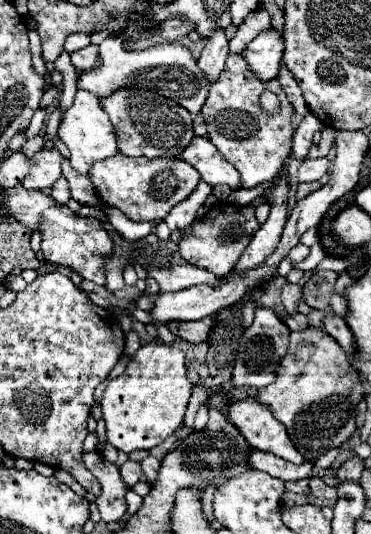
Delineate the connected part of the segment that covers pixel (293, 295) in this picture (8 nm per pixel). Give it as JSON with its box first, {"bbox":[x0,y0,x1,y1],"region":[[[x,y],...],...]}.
{"bbox":[282,283,302,315],"region":[[[284,283],[282,287],[282,303],[284,303],[284,309],[292,315],[296,313],[296,303],[302,299],[302,289],[300,285],[292,285],[292,283]]]}

